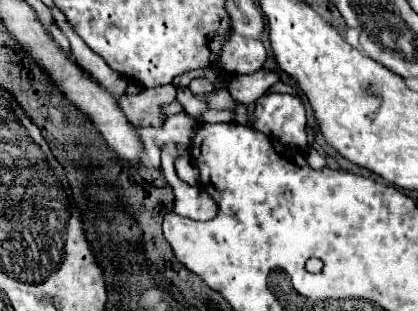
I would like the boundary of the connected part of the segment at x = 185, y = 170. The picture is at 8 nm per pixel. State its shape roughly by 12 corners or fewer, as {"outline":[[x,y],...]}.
{"outline":[[178,157],[174,167],[182,181],[198,185],[198,169],[190,157]]}

